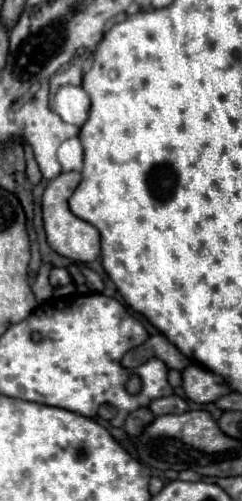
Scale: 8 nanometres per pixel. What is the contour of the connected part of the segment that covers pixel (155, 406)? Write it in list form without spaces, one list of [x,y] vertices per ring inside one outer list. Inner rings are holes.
[[[176,395],[154,399],[148,407],[150,407],[150,411],[152,411],[154,415],[166,415],[166,413],[182,413],[182,411],[186,411],[184,399],[180,399],[180,397],[176,397]]]

